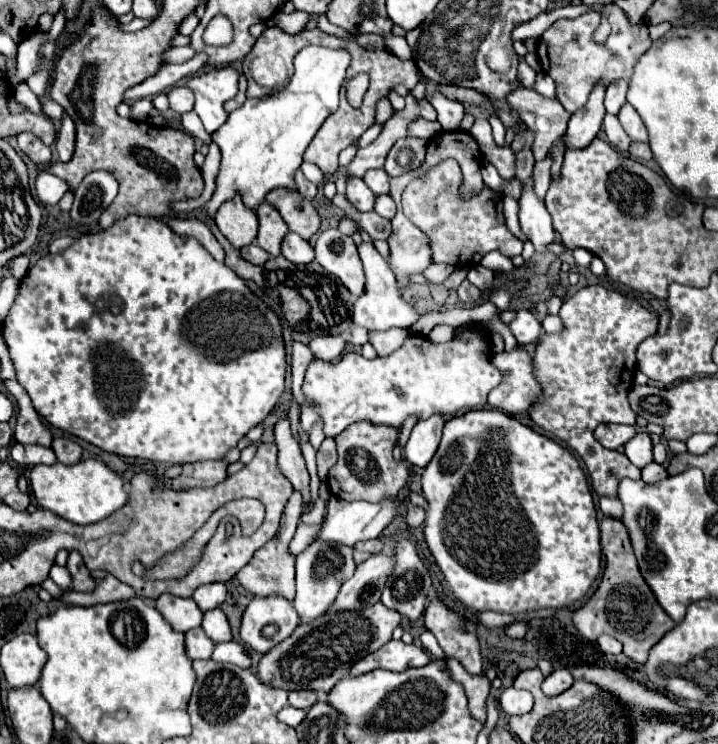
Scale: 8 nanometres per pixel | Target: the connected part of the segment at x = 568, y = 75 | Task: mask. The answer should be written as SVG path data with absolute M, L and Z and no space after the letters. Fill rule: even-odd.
M606 4L602 12L588 10L582 16L574 20L556 20L540 38L538 38L538 58L542 62L542 70L552 76L558 90L558 100L566 108L566 112L576 112L586 104L586 98L592 90L592 86L598 80L606 80L606 112L618 114L622 104L626 102L628 82L634 70L634 64L638 58L652 46L652 40L648 38L648 26L630 26L626 20L626 14L614 6ZM602 18L606 18L612 26L610 36L606 42L594 42L594 32L600 26ZM624 78L624 80L620 80Z

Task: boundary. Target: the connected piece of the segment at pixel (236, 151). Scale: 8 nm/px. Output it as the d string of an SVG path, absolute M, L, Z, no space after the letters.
M306 46L294 58L294 76L286 88L266 98L250 98L228 114L226 122L212 134L212 140L220 146L222 162L212 198L198 208L204 218L214 218L220 204L236 194L240 194L244 206L252 210L274 188L296 192L294 174L302 164L310 140L330 116L328 106L332 106L332 112L338 108L338 92L348 64L350 54L346 50Z

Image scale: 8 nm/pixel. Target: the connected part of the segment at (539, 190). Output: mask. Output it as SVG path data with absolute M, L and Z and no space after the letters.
M550 158L536 162L532 180L534 180L534 192L538 194L538 198L544 198L548 192L548 186L550 186Z

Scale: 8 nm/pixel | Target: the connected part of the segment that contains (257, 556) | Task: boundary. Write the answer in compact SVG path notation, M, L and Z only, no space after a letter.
M298 490L292 492L292 496L286 502L284 514L280 520L280 528L278 534L271 540L266 542L259 550L254 552L254 558L250 560L250 564L246 564L232 580L238 580L238 584L242 584L248 592L252 592L254 596L260 598L268 598L274 594L282 594L288 602L292 602L295 597L295 557L288 554L288 544L296 532L296 524L298 524L298 516L302 510L302 494L298 494Z

